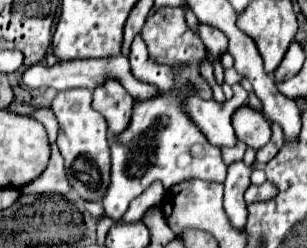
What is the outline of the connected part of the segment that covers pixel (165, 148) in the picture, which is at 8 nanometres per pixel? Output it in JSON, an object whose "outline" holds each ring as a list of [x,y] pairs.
{"outline":[[[137,35],[131,43],[129,51],[131,73],[137,75],[143,83],[151,83],[157,87],[161,95],[147,101],[137,101],[131,113],[131,123],[123,133],[119,133],[111,143],[111,183],[103,197],[105,215],[113,219],[121,219],[127,211],[129,203],[139,197],[153,181],[161,181],[165,189],[185,181],[185,179],[207,179],[223,183],[227,175],[227,165],[221,159],[221,149],[207,143],[207,137],[187,119],[187,111],[179,107],[175,99],[175,91],[183,91],[183,95],[191,95],[191,87],[187,83],[175,83],[175,71],[179,67],[165,67],[155,63],[141,35]]]}

